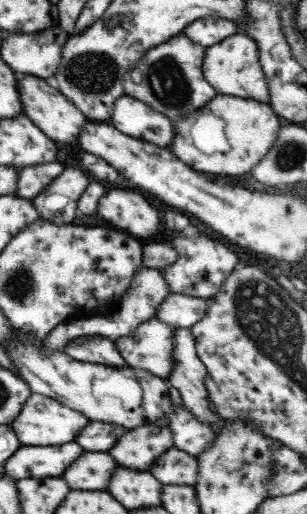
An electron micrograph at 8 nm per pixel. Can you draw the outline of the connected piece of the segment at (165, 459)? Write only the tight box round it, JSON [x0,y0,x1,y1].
[149,448,197,485]

